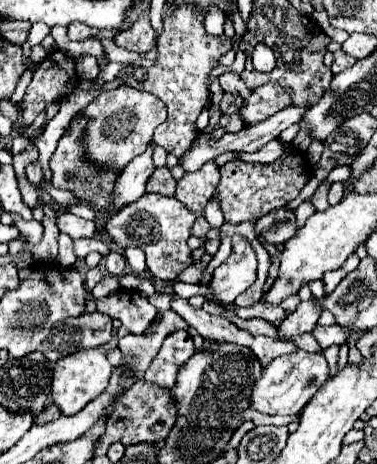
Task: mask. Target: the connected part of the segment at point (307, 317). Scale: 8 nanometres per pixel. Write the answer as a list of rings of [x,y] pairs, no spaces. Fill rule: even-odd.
[[[317,298],[301,302],[293,314],[289,314],[283,324],[279,326],[279,338],[289,338],[293,334],[303,334],[311,332],[313,326],[317,324],[317,318],[321,316],[323,306],[317,302]]]

